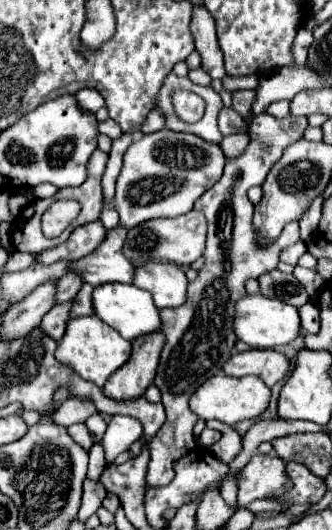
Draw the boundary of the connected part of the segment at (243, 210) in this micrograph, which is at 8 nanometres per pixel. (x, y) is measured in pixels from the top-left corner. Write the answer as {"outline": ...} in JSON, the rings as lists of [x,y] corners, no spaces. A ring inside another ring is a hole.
{"outline":[[[263,116],[253,118],[249,126],[251,142],[249,146],[235,158],[229,158],[225,164],[225,172],[215,186],[211,186],[197,202],[195,208],[201,210],[207,218],[207,248],[205,248],[205,266],[199,270],[195,282],[189,284],[185,304],[177,308],[161,310],[161,330],[167,338],[165,348],[161,352],[159,370],[155,376],[155,386],[163,394],[163,406],[167,412],[167,422],[149,442],[151,462],[147,470],[149,486],[163,486],[173,480],[171,464],[191,452],[195,448],[193,426],[197,424],[197,414],[193,414],[187,406],[189,396],[213,374],[221,370],[227,362],[237,336],[233,334],[233,306],[237,298],[245,296],[245,282],[249,278],[259,278],[265,272],[271,272],[279,264],[279,254],[283,248],[295,244],[299,240],[299,224],[289,222],[281,236],[269,244],[257,244],[257,234],[253,228],[253,204],[247,198],[247,190],[251,186],[263,184],[271,166],[281,158],[283,150],[293,142],[303,138],[303,130],[307,128],[307,118],[289,116],[289,118],[273,118]],[[159,436],[173,436],[175,454],[161,442]]]}

